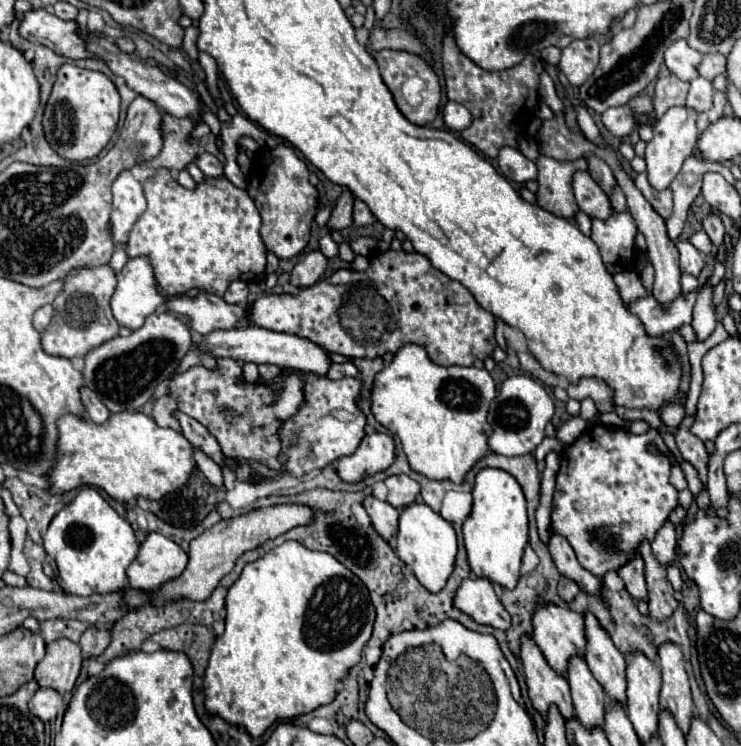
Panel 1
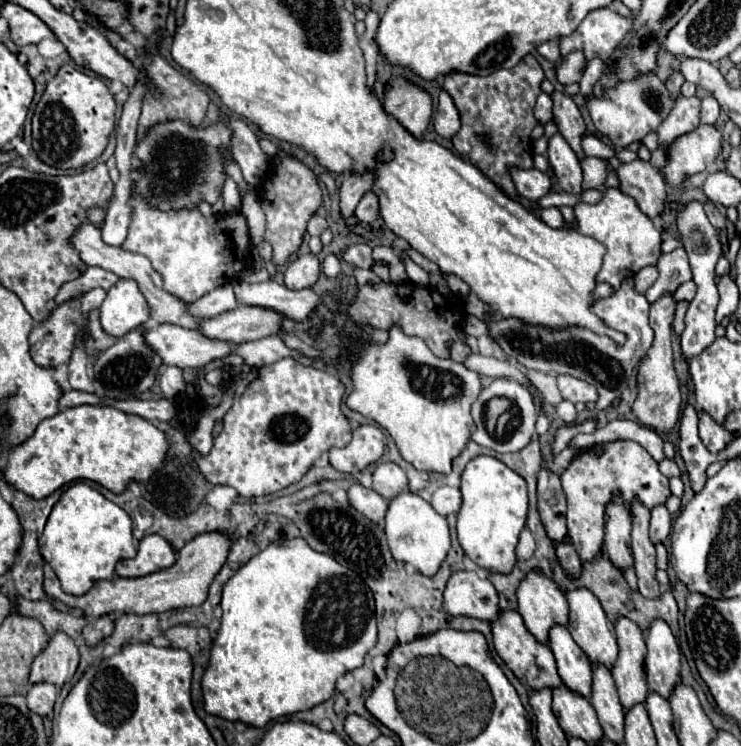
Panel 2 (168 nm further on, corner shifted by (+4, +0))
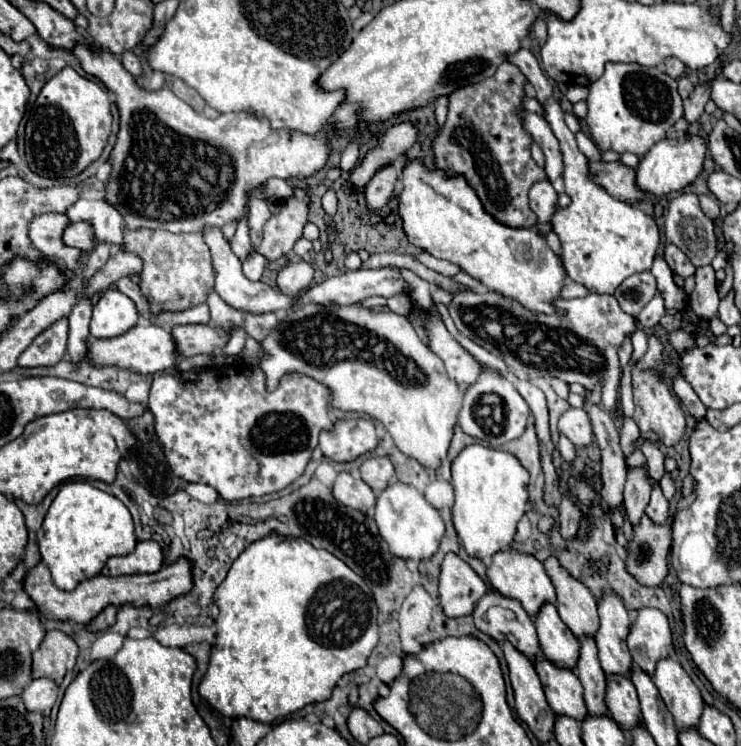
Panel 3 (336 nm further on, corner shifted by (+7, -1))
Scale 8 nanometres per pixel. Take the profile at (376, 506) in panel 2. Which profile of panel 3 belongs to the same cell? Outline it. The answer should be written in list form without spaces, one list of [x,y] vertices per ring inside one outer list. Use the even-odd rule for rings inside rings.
[[[339,473],[333,483],[333,497],[343,503],[345,507],[357,509],[367,513],[371,507],[375,507],[375,495],[367,483],[361,479],[353,479],[349,473]]]

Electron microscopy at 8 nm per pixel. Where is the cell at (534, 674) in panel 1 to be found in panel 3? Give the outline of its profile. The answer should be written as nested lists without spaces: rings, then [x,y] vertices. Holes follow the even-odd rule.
[[[487,591],[473,609],[473,621],[475,627],[483,633],[487,633],[489,637],[493,637],[495,641],[505,641],[509,639],[513,643],[515,649],[519,649],[523,655],[527,655],[531,661],[535,659],[535,655],[539,653],[539,641],[535,639],[535,625],[531,623],[531,617],[527,615],[527,611],[523,609],[523,605],[517,599],[509,599],[505,595],[501,595],[499,591]]]

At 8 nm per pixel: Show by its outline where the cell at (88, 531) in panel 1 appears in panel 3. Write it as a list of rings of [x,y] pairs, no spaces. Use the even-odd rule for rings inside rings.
[[[69,481],[53,499],[37,543],[55,585],[63,591],[73,591],[83,579],[99,575],[109,557],[129,555],[137,545],[137,537],[133,519],[123,501],[85,481]]]

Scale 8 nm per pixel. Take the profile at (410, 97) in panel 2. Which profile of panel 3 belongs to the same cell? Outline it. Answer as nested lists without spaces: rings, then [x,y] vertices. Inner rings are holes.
[[[399,123],[399,125],[393,125],[381,145],[377,145],[375,149],[371,149],[365,159],[351,171],[351,181],[357,189],[365,187],[371,179],[371,175],[375,175],[375,171],[387,163],[395,163],[399,161],[405,151],[415,143],[417,139],[417,129],[411,125],[411,123]]]

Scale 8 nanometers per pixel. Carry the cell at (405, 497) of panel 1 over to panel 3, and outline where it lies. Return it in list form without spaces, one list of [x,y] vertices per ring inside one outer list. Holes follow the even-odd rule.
[[[369,457],[361,463],[359,471],[361,479],[373,489],[375,495],[383,491],[383,487],[387,487],[387,483],[391,483],[395,475],[395,469],[391,467],[391,461],[387,457]]]

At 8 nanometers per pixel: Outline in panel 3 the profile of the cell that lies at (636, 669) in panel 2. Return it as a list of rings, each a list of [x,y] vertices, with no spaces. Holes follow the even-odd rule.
[[[603,591],[599,605],[599,629],[595,631],[595,643],[599,661],[605,673],[629,673],[633,667],[631,653],[627,651],[627,623],[631,623],[623,599],[615,591]]]

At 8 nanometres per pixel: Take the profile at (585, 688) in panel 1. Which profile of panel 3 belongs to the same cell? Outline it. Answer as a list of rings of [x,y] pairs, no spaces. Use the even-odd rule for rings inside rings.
[[[545,603],[533,617],[537,639],[543,655],[559,667],[575,669],[575,655],[579,655],[579,639],[561,621],[553,603]]]

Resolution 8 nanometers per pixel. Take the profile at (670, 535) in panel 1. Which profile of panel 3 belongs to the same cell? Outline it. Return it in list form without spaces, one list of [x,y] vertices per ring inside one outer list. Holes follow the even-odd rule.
[[[655,485],[651,491],[651,501],[645,509],[645,513],[655,521],[655,523],[665,523],[665,519],[669,517],[669,503],[661,493],[661,487]]]

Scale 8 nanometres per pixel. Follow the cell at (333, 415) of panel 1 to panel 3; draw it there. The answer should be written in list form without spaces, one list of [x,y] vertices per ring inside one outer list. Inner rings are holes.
[[[241,361],[199,371],[155,375],[149,393],[155,433],[171,471],[189,483],[211,485],[225,501],[261,497],[265,493],[281,491],[297,481],[317,447],[319,431],[333,427],[333,421],[327,417],[327,405],[327,387],[321,383],[315,383],[305,375],[287,375],[287,379],[283,379],[279,387],[269,393],[265,389],[263,373]]]

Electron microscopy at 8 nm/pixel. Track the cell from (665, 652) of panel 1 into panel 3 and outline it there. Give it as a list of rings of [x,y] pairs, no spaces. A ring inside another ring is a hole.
[[[643,607],[637,611],[637,619],[631,623],[627,635],[627,647],[631,651],[633,663],[645,673],[653,675],[655,663],[669,655],[671,629],[667,617],[653,607]]]

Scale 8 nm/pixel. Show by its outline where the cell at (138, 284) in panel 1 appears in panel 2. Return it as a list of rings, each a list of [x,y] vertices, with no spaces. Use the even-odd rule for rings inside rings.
[[[120,278],[100,306],[100,324],[110,334],[120,338],[132,328],[142,326],[150,318],[144,294],[132,278]]]

